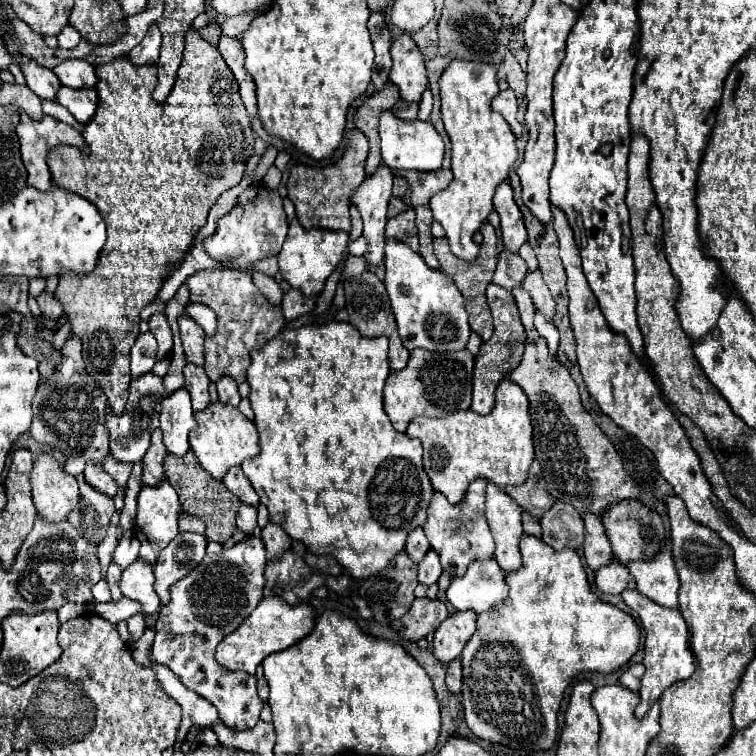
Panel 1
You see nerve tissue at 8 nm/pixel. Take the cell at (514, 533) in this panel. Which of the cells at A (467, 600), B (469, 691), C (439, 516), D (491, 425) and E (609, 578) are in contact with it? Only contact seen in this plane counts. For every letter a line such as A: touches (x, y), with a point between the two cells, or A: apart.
A: touches (498, 564)
B: touches (520, 555)
C: touches (486, 519)
D: touches (495, 483)
E: apart

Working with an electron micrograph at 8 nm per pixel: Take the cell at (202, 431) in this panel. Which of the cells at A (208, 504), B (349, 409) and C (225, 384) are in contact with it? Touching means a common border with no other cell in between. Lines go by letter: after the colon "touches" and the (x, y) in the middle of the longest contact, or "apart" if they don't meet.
A: touches (203, 466)
B: touches (258, 443)
C: touches (227, 403)

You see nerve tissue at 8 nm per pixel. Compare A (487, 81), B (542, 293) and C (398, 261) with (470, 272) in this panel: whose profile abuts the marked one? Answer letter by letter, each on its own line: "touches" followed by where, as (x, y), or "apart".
A: touches (455, 254)
B: apart
C: touches (461, 295)

